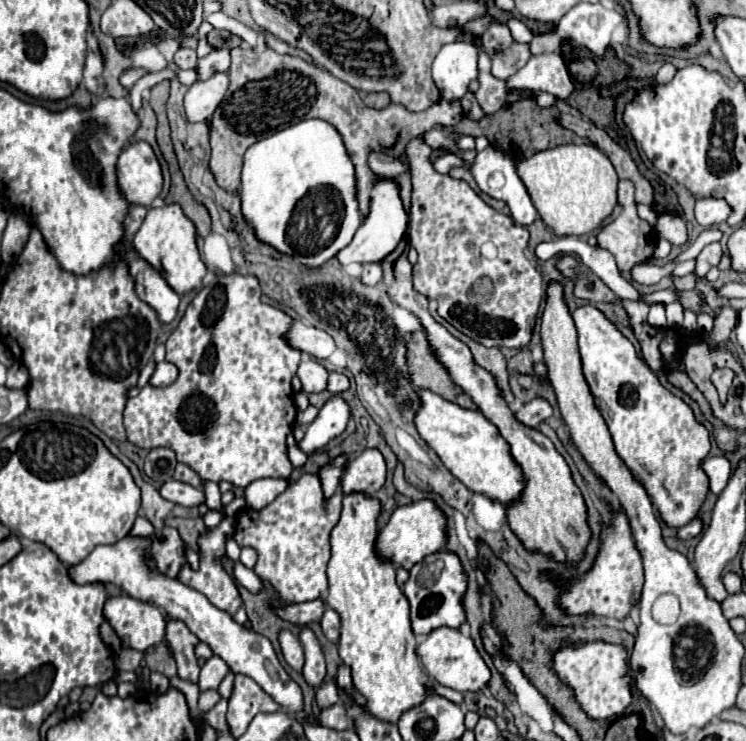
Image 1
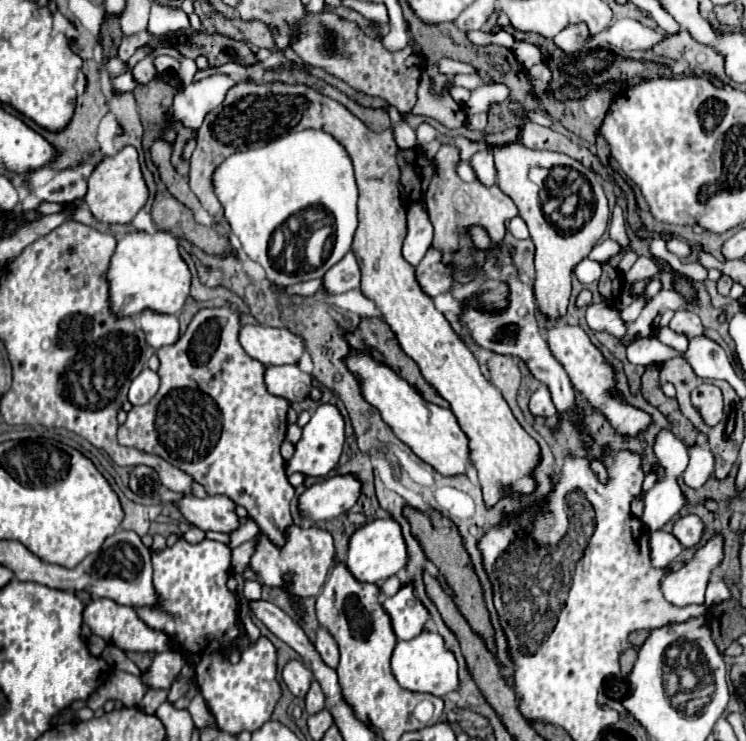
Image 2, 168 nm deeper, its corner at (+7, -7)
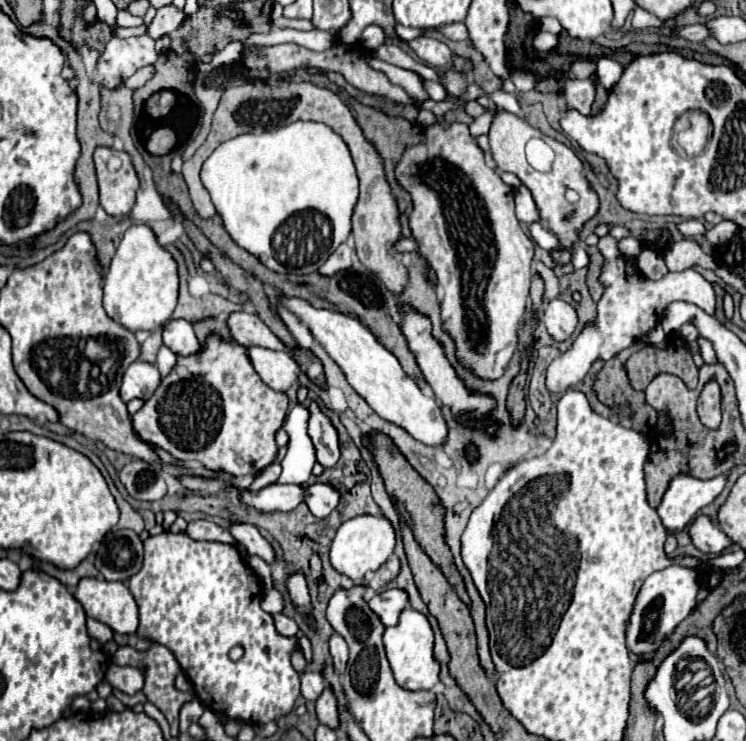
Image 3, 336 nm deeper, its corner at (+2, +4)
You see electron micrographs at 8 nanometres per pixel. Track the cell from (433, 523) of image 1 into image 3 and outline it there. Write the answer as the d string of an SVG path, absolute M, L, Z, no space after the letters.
M359 515L353 517L349 521L345 521L335 537L333 537L333 545L331 545L331 565L347 575L353 581L361 581L367 573L377 571L391 555L395 549L395 529L391 525L389 519L385 519L383 515L373 517L373 515Z

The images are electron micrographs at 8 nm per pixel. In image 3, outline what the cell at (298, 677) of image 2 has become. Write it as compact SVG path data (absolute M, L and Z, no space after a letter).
M303 673L301 675L301 695L307 701L315 701L315 697L319 697L323 687L325 687L325 681L323 681L321 673Z

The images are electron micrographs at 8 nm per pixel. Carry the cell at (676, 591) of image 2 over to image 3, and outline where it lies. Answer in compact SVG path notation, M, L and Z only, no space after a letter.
M671 565L663 571L653 573L643 583L639 591L639 601L635 603L635 613L631 613L631 621L627 627L627 647L635 655L645 655L651 659L651 653L659 647L659 643L669 635L697 605L695 595L701 589L701 573L693 567Z

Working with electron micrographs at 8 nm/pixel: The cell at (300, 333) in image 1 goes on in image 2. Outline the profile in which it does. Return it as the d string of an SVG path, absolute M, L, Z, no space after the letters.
M246 324L238 332L238 340L246 354L264 366L268 364L298 364L304 354L300 336L286 328L270 328L262 324Z

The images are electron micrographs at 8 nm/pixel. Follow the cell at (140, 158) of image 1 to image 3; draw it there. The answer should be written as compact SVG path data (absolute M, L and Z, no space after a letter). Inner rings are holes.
M99 147L95 149L93 159L97 167L101 207L113 217L127 215L133 209L135 195L141 187L131 155L127 151ZM113 159L117 159L117 167L109 165Z

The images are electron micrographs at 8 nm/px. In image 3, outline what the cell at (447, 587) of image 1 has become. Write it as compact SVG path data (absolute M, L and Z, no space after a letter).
M387 589L371 599L371 609L379 613L381 621L391 627L399 623L399 615L409 607L409 595L403 589Z

